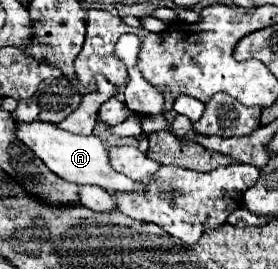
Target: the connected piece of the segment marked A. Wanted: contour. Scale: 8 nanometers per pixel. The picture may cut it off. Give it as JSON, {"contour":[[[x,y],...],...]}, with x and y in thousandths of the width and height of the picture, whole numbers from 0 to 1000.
{"contour":[[[115,450],[115,457],[58,457],[58,509],[86,539],[101,539],[187,643],[201,643],[237,673],[259,673],[281,688],[353,688],[388,710],[475,710],[489,695],[475,665],[460,665],[453,651],[396,621],[388,569],[345,502],[266,502],[216,480],[194,457]]]}

